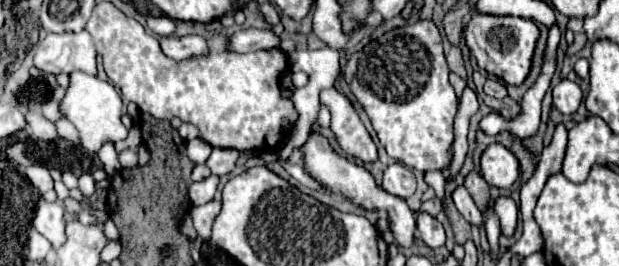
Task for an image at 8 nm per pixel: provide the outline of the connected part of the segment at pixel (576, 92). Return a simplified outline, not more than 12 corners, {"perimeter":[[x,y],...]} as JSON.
{"perimeter":[[560,80],[552,88],[552,106],[574,114],[582,102],[576,82]]}

